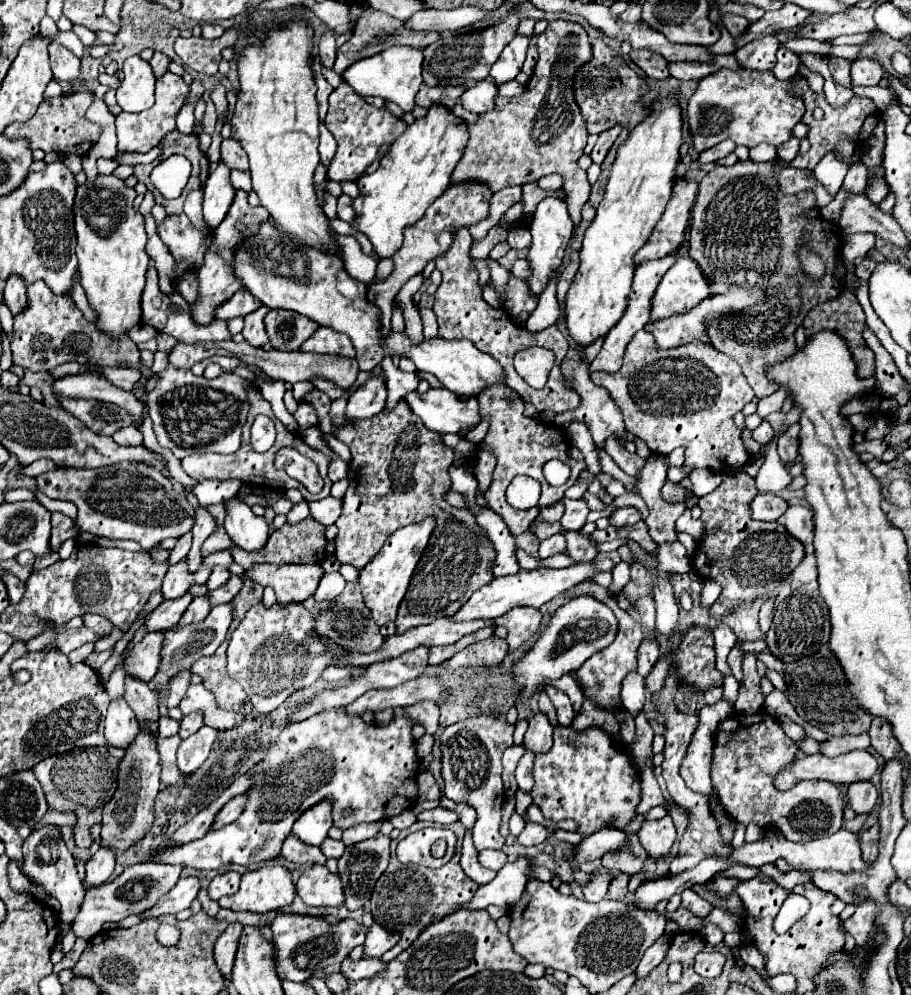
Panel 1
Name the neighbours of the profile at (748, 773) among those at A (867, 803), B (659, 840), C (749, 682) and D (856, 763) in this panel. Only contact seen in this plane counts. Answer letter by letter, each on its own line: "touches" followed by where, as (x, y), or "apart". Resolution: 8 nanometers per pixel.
A: touches (846, 796)
B: apart
C: touches (749, 713)
D: touches (798, 780)

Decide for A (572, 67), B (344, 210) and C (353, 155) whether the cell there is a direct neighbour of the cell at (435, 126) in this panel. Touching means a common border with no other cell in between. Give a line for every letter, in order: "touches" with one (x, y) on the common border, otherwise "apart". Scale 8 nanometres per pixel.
A: touches (462, 153)
B: touches (354, 211)
C: touches (400, 135)

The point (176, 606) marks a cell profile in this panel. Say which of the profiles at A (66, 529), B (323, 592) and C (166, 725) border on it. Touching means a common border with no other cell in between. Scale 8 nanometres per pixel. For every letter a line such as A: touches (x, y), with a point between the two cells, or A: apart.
A: apart
B: apart
C: apart

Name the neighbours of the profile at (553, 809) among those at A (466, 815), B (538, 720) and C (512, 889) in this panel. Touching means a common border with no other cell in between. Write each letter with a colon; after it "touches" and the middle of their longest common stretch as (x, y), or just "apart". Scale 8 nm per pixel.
A: apart
B: touches (551, 746)
C: apart

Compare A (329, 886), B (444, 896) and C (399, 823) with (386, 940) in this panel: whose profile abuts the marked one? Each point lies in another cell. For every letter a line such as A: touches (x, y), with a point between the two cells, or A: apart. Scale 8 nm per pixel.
A: apart
B: touches (390, 932)
C: apart

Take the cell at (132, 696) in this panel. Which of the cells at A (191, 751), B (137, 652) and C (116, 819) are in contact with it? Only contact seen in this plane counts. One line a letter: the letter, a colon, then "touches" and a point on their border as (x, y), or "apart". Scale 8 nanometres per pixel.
A: apart
B: touches (138, 678)
C: touches (148, 730)

